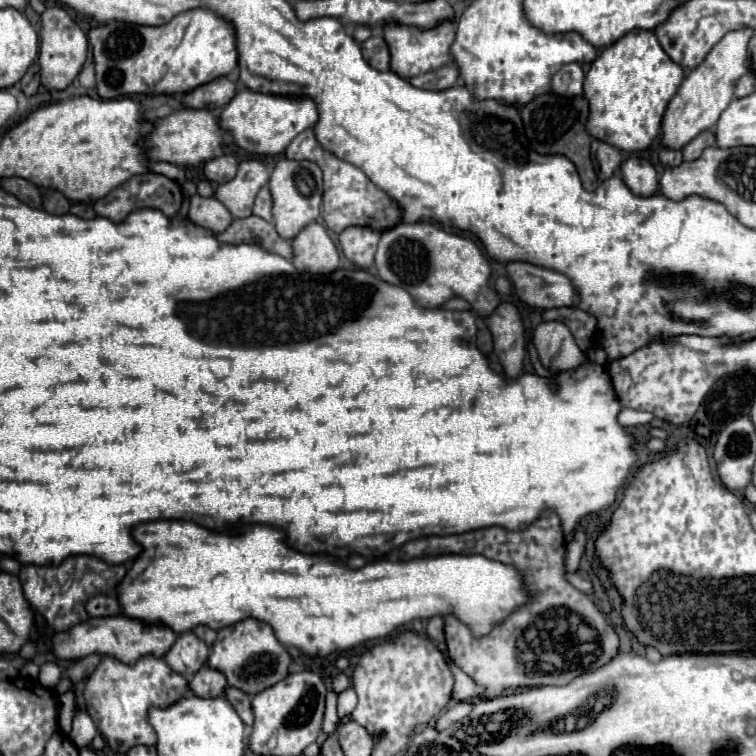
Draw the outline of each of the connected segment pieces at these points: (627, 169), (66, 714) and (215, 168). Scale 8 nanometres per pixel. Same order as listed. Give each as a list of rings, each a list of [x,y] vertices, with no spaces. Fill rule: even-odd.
[[[628,159],[620,165],[620,175],[628,189],[640,197],[652,197],[658,193],[658,173],[646,159]]]
[[[68,689],[66,693],[58,695],[58,701],[60,701],[58,723],[60,723],[60,729],[68,735],[72,719],[74,719],[74,713],[76,713],[76,693],[74,693],[74,689]]]
[[[218,155],[204,165],[204,175],[212,183],[224,183],[230,181],[236,175],[238,161],[232,155]]]

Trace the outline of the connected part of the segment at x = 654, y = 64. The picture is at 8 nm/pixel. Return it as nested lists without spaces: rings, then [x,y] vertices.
[[[634,29],[626,33],[608,45],[586,73],[584,97],[590,105],[588,135],[622,151],[646,149],[656,139],[664,109],[682,79],[682,67],[662,51],[654,31]]]

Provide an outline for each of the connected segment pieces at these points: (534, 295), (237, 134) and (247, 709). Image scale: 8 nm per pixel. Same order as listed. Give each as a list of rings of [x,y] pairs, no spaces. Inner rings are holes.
[[[508,263],[508,277],[520,301],[536,309],[572,307],[574,285],[562,273],[532,263]]]
[[[240,89],[234,99],[222,109],[220,113],[220,125],[224,125],[224,131],[232,137],[232,141],[242,147],[244,151],[252,155],[280,155],[290,145],[290,141],[302,133],[304,129],[310,129],[318,121],[318,111],[314,101],[310,99],[296,99],[296,97],[280,97],[280,95],[262,95],[254,93],[250,89]]]
[[[228,687],[228,689],[226,689],[226,699],[234,705],[234,709],[236,709],[238,715],[240,715],[240,719],[244,721],[244,725],[246,725],[248,731],[250,731],[250,729],[252,729],[252,721],[254,721],[250,697],[248,697],[244,691],[240,691],[240,689]]]

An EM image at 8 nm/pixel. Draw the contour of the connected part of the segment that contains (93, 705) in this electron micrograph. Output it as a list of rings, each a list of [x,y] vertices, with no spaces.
[[[148,655],[148,657],[142,657],[140,661],[136,661],[134,665],[124,665],[122,661],[116,661],[114,657],[102,657],[96,671],[86,681],[84,701],[86,701],[86,711],[90,713],[98,731],[102,733],[106,745],[114,753],[128,753],[128,749],[132,749],[136,745],[156,745],[156,733],[154,733],[152,725],[148,723],[148,711],[152,707],[170,707],[170,705],[182,701],[188,693],[190,693],[188,679],[180,673],[174,673],[164,663],[164,659]]]

